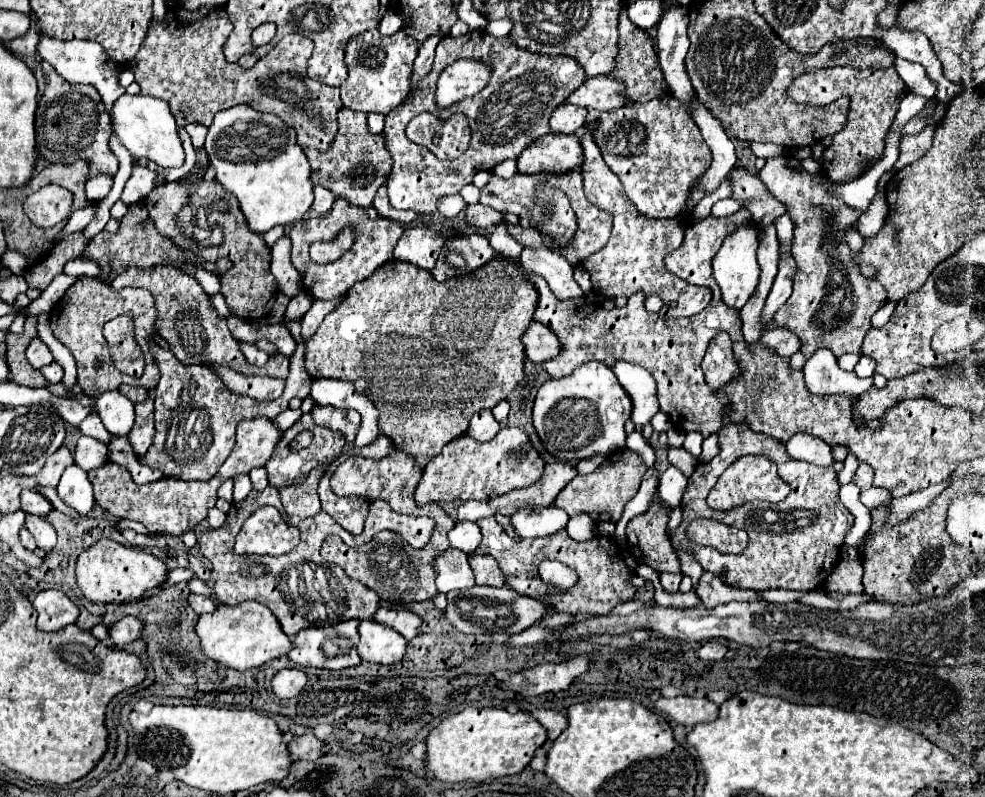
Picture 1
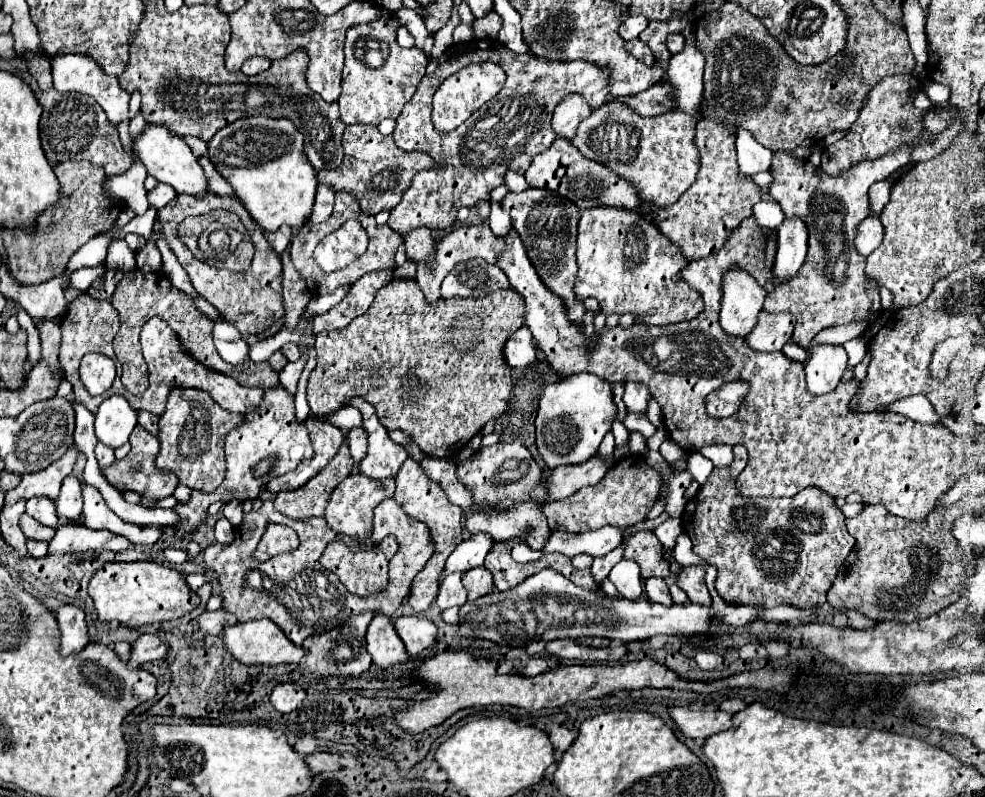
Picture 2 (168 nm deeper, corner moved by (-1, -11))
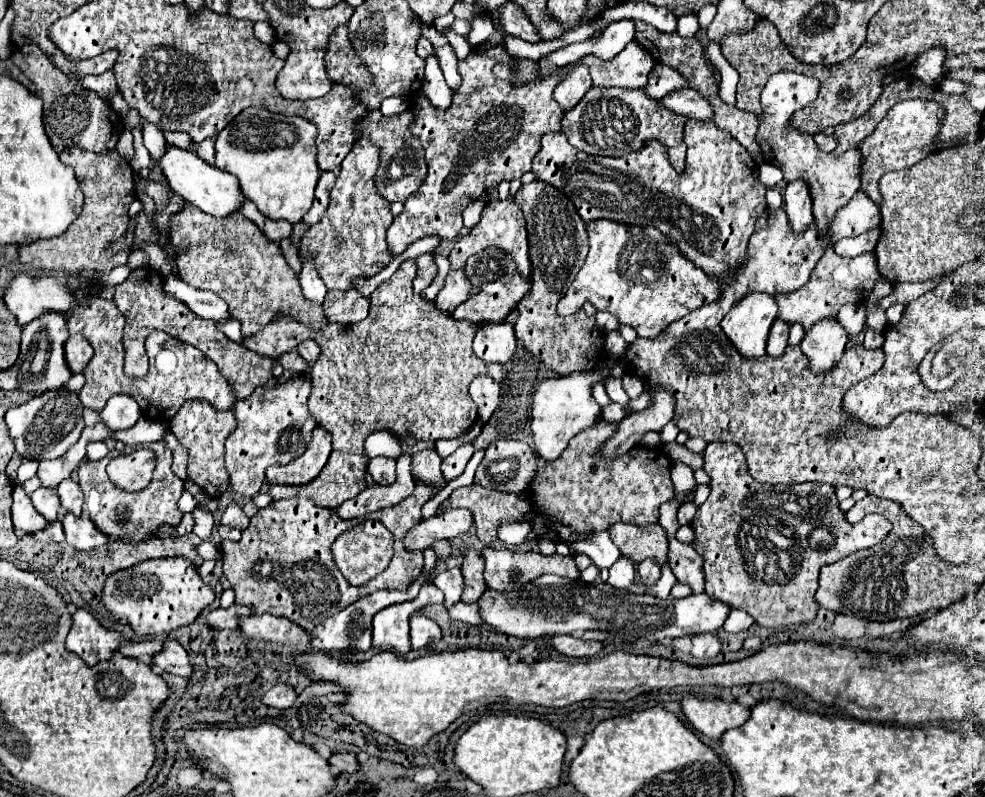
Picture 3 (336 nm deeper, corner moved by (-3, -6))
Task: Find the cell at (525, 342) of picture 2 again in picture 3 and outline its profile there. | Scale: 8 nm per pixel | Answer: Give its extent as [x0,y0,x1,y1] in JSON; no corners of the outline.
[473,322,517,364]

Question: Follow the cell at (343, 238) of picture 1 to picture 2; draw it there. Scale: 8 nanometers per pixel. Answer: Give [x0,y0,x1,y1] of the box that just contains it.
[313,221,369,273]

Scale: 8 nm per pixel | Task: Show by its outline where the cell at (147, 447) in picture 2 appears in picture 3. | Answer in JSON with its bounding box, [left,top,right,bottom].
[79,442,185,544]

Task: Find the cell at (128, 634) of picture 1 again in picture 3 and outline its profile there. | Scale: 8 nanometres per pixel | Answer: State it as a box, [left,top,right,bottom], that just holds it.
[153,642,193,678]

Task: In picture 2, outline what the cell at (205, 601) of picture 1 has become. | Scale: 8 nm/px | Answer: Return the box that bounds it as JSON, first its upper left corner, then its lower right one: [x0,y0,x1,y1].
[199,609,229,635]

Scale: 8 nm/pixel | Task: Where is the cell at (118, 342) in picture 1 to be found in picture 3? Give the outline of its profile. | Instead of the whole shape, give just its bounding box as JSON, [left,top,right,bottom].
[113,268,273,400]

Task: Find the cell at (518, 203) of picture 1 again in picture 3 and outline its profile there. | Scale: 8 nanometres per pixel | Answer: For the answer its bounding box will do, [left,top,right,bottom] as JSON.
[513,180,605,376]

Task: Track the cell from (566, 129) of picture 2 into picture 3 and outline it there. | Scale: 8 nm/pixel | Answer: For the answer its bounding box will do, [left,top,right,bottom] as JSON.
[553,62,591,110]

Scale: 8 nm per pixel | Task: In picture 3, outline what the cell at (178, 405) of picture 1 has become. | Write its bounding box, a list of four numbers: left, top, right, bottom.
[171,400,237,498]

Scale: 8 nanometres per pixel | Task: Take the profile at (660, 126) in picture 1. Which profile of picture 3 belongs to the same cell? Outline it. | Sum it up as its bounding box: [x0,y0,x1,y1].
[561,86,687,172]

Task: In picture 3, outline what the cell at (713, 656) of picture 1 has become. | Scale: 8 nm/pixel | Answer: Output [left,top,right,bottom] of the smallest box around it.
[691,634,721,658]

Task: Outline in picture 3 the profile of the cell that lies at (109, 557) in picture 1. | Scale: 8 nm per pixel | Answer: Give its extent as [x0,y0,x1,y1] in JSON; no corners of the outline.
[103,558,215,636]

